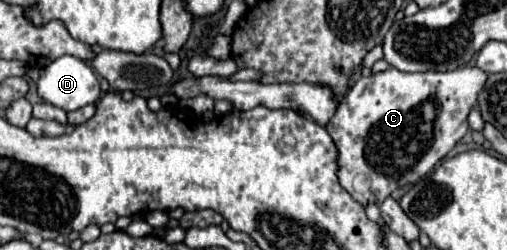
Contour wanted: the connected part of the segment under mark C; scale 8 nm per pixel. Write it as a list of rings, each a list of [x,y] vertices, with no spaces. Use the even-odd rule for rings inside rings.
[[[461,66],[453,72],[423,72],[423,74],[409,74],[409,72],[399,72],[397,68],[389,68],[385,72],[379,72],[379,74],[371,74],[369,78],[359,78],[355,86],[349,88],[349,92],[345,94],[345,98],[341,100],[335,116],[331,118],[331,122],[325,126],[325,130],[331,134],[331,138],[335,140],[337,148],[339,148],[339,182],[341,186],[357,200],[361,202],[363,206],[367,204],[381,204],[393,190],[397,188],[403,188],[407,184],[415,184],[419,178],[423,178],[441,158],[445,158],[445,154],[463,138],[463,134],[469,130],[469,124],[467,124],[467,114],[469,110],[477,104],[477,94],[479,90],[485,86],[485,80],[487,80],[487,74],[483,70],[479,70],[477,66]]]

